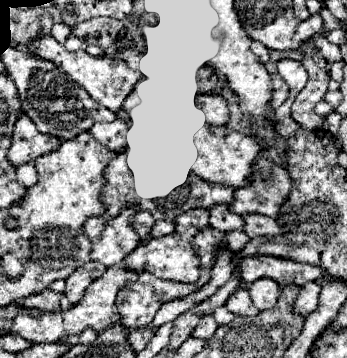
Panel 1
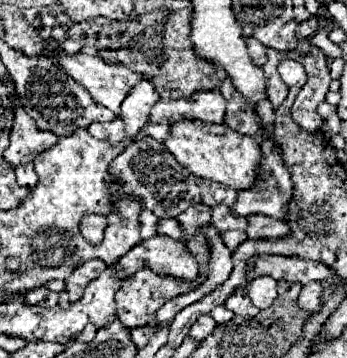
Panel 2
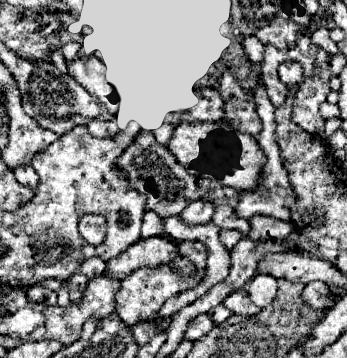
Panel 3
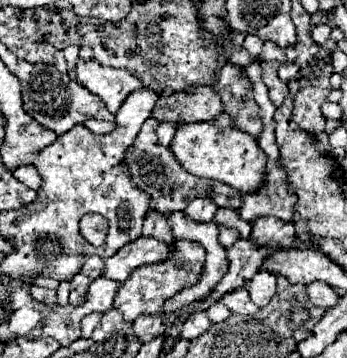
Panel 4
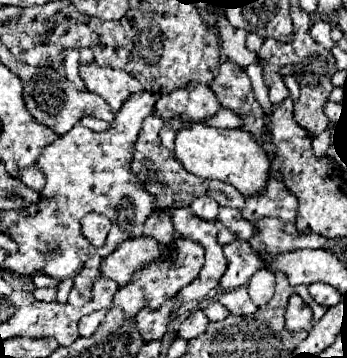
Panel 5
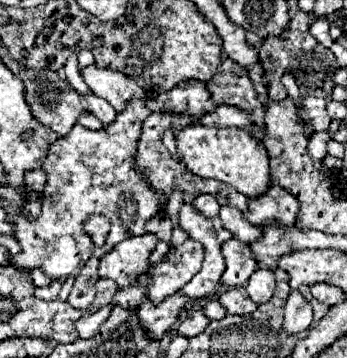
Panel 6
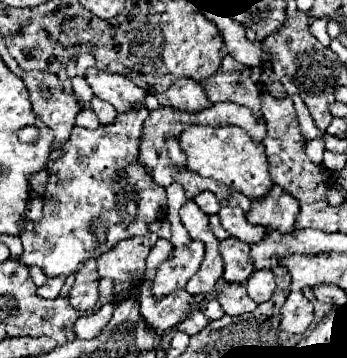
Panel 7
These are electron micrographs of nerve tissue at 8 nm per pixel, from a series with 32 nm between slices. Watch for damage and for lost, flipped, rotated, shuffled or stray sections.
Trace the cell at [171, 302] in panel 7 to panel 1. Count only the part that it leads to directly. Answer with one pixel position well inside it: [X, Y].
[140, 339]

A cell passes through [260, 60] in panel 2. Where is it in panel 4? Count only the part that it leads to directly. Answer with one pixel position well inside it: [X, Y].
[254, 45]

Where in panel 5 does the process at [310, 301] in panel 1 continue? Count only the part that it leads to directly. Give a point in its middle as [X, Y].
[325, 295]

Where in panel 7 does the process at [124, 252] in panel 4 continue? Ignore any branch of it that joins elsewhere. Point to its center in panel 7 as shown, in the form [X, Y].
[126, 264]

